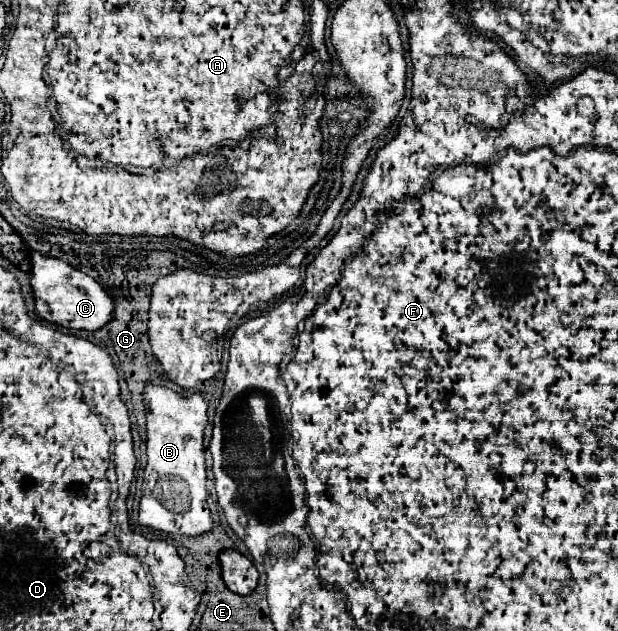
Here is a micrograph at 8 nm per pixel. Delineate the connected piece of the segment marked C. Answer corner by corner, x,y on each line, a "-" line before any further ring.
30,252
30,286
36,314
52,324
70,330
98,330
112,318
114,304
108,292
94,278
82,274
60,258

